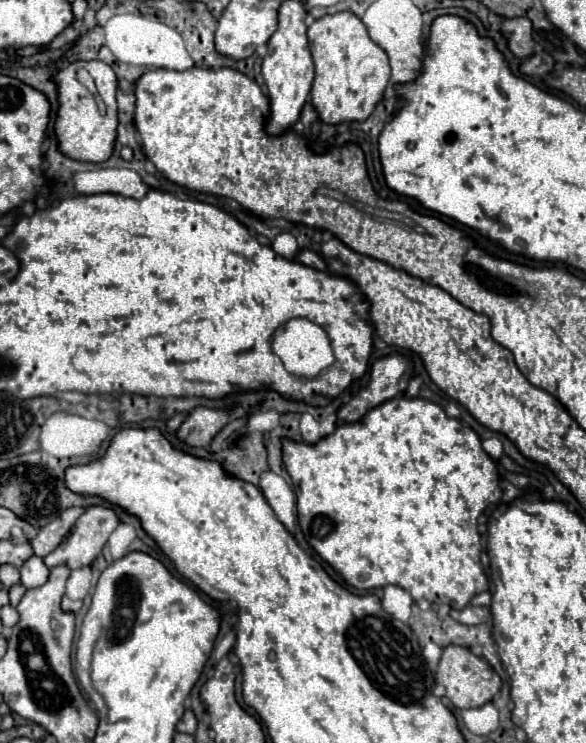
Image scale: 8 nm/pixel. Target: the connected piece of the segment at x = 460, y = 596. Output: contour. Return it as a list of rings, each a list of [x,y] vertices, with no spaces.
[[[396,396],[376,408],[372,408],[362,420],[340,424],[336,430],[324,438],[320,438],[316,444],[304,444],[294,442],[290,438],[282,438],[282,460],[284,466],[292,478],[294,492],[298,498],[298,524],[302,528],[302,534],[306,542],[316,550],[316,553],[327,564],[330,564],[349,586],[358,590],[370,590],[370,588],[382,588],[388,584],[400,586],[412,594],[412,598],[428,600],[432,604],[448,604],[450,608],[462,610],[470,600],[480,592],[488,588],[488,580],[484,574],[484,566],[480,562],[480,532],[478,532],[478,518],[484,512],[484,506],[498,504],[502,490],[500,490],[500,474],[496,468],[496,462],[482,450],[480,438],[472,428],[462,426],[456,418],[446,418],[442,406],[432,404],[424,398],[408,398],[408,396]]]

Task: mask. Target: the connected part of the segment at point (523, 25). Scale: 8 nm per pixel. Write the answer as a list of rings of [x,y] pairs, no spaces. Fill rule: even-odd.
[[[512,18],[504,20],[502,32],[508,38],[510,50],[518,58],[530,58],[534,54],[534,38],[532,38],[532,22],[528,18]]]

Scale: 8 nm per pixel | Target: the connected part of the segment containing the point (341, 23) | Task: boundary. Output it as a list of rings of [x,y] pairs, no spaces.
[[[352,12],[328,14],[314,20],[308,28],[308,42],[316,66],[310,98],[320,120],[326,124],[364,122],[382,100],[390,80],[390,66],[384,50],[370,40],[366,26]]]

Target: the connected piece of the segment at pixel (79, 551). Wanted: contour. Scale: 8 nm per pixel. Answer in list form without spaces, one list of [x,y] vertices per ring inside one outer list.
[[[90,506],[76,520],[70,534],[58,544],[58,548],[52,550],[48,556],[44,556],[44,564],[46,566],[90,566],[94,562],[94,558],[98,558],[98,554],[102,552],[110,532],[114,532],[118,524],[120,522],[118,522],[114,510],[110,510],[106,506]]]

